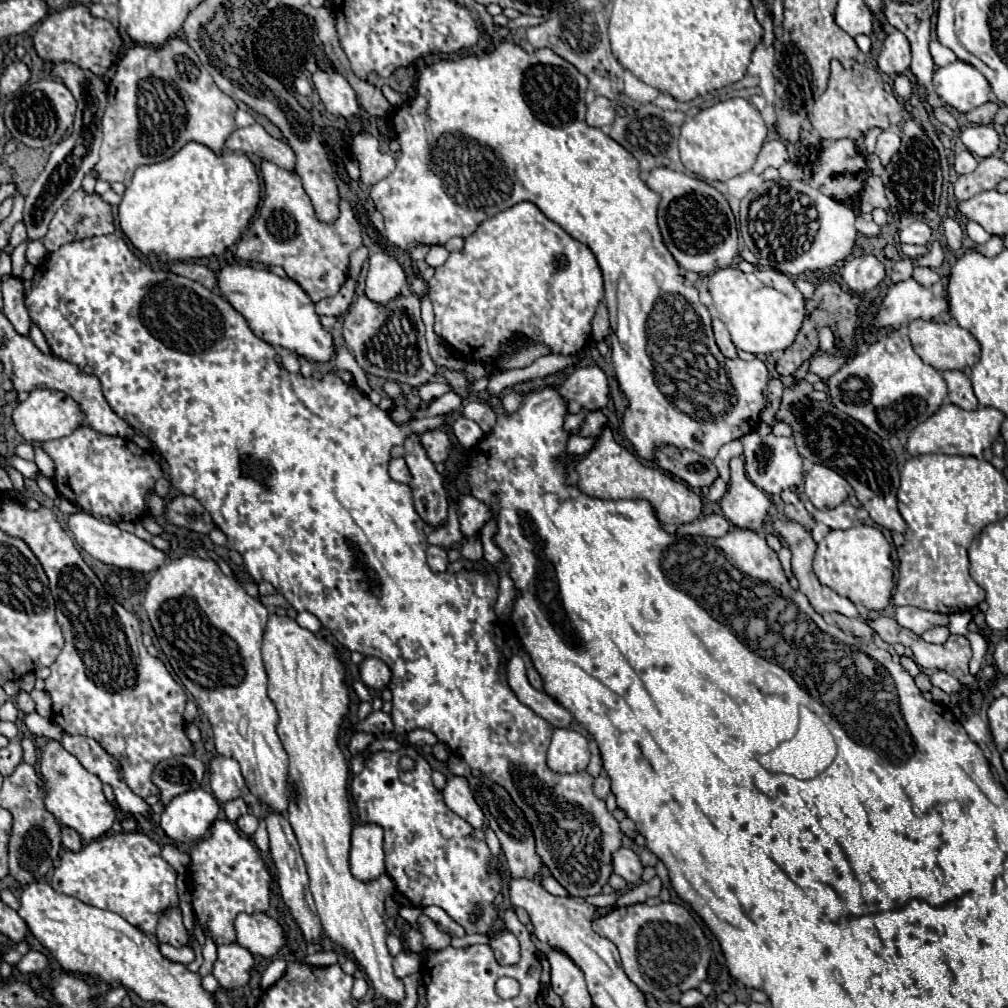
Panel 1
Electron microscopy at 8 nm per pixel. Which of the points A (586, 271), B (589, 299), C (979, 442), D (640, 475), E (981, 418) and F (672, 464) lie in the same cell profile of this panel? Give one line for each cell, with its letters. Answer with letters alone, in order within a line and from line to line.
A B
C E
D
F

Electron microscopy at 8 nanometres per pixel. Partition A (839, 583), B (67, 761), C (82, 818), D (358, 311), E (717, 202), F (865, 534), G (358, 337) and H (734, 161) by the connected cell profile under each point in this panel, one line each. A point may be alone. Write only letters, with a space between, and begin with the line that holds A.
A F
B C
D G
E
H

